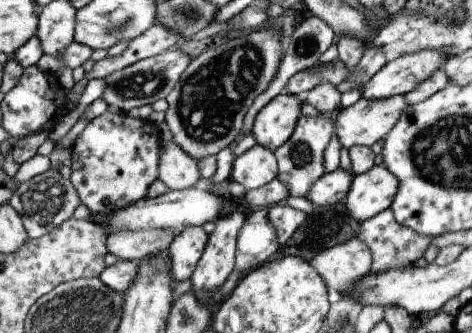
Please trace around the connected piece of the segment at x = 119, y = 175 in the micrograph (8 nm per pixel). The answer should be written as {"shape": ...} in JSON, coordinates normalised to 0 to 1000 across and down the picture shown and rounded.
{"shape":[[[225,333],[184,369],[148,444],[146,541],[161,571],[167,604],[186,628],[191,652],[227,649],[309,592],[314,559],[335,526],[339,420],[335,387],[322,366],[280,354],[269,339],[239,342]]]}

